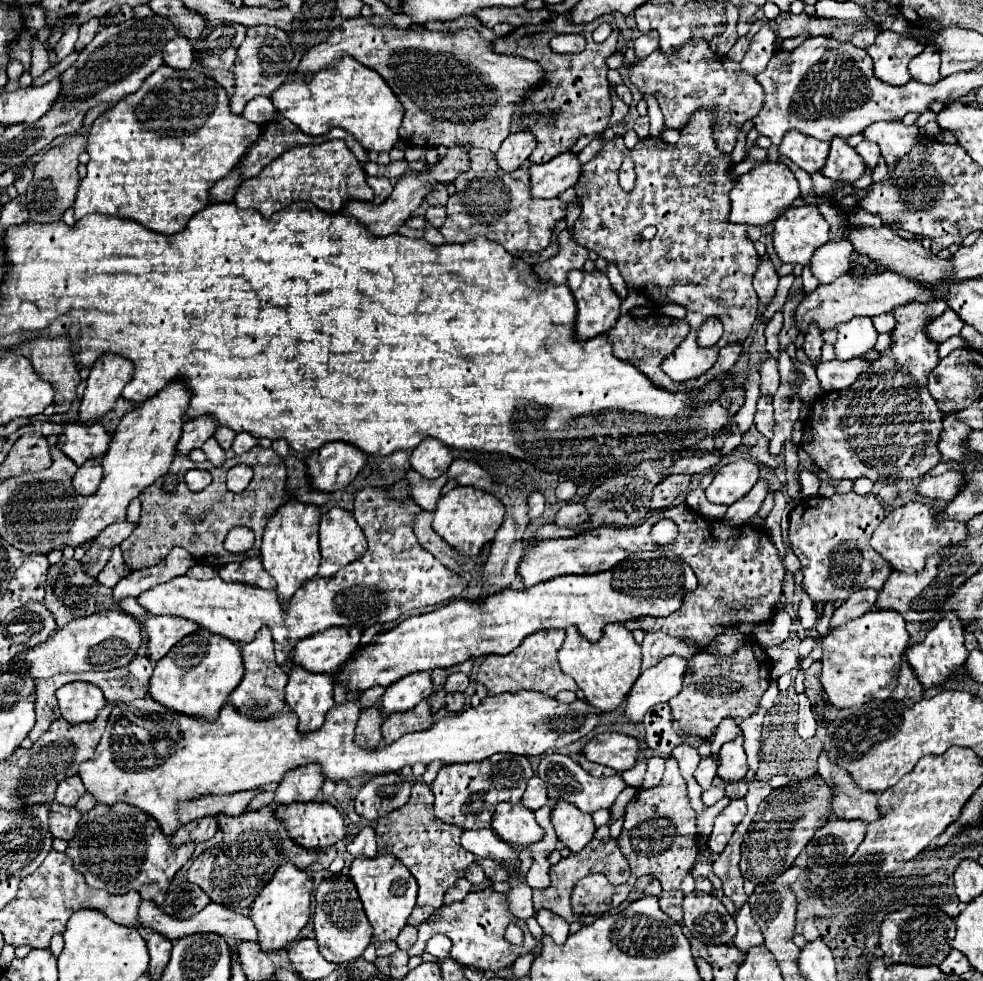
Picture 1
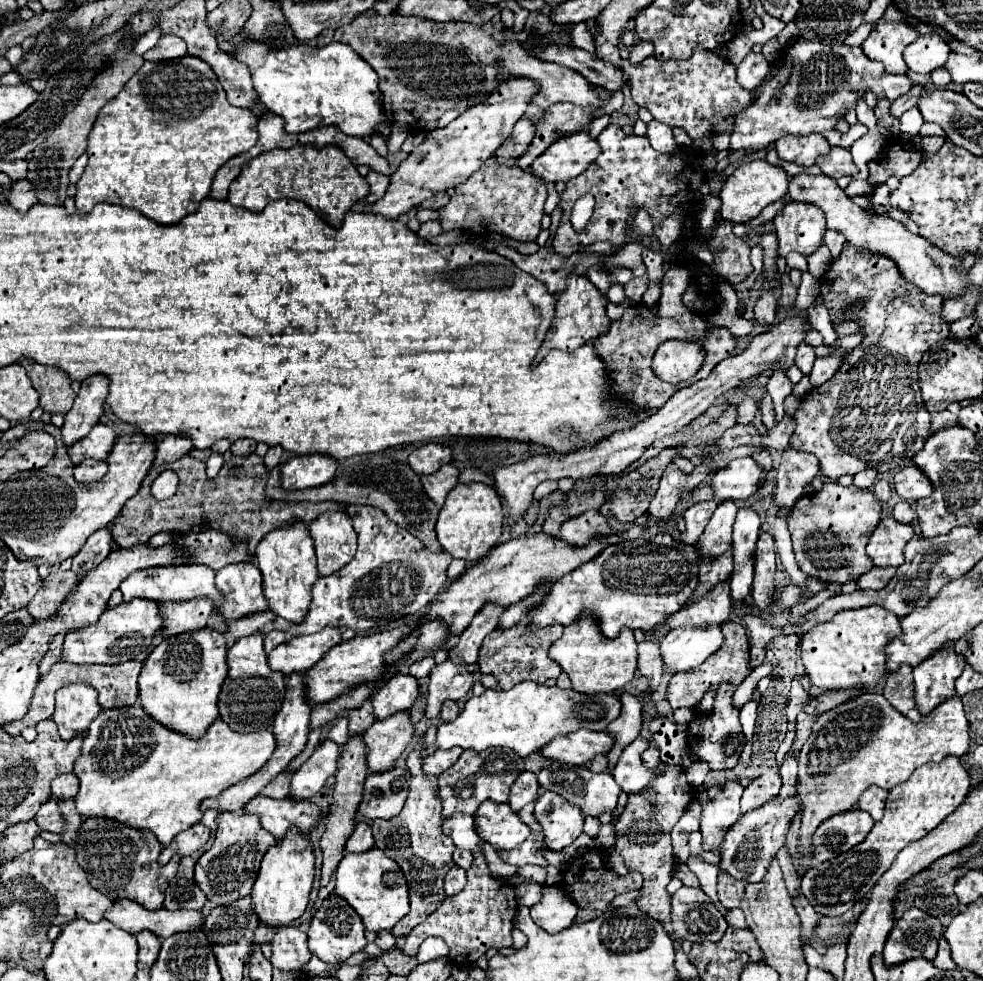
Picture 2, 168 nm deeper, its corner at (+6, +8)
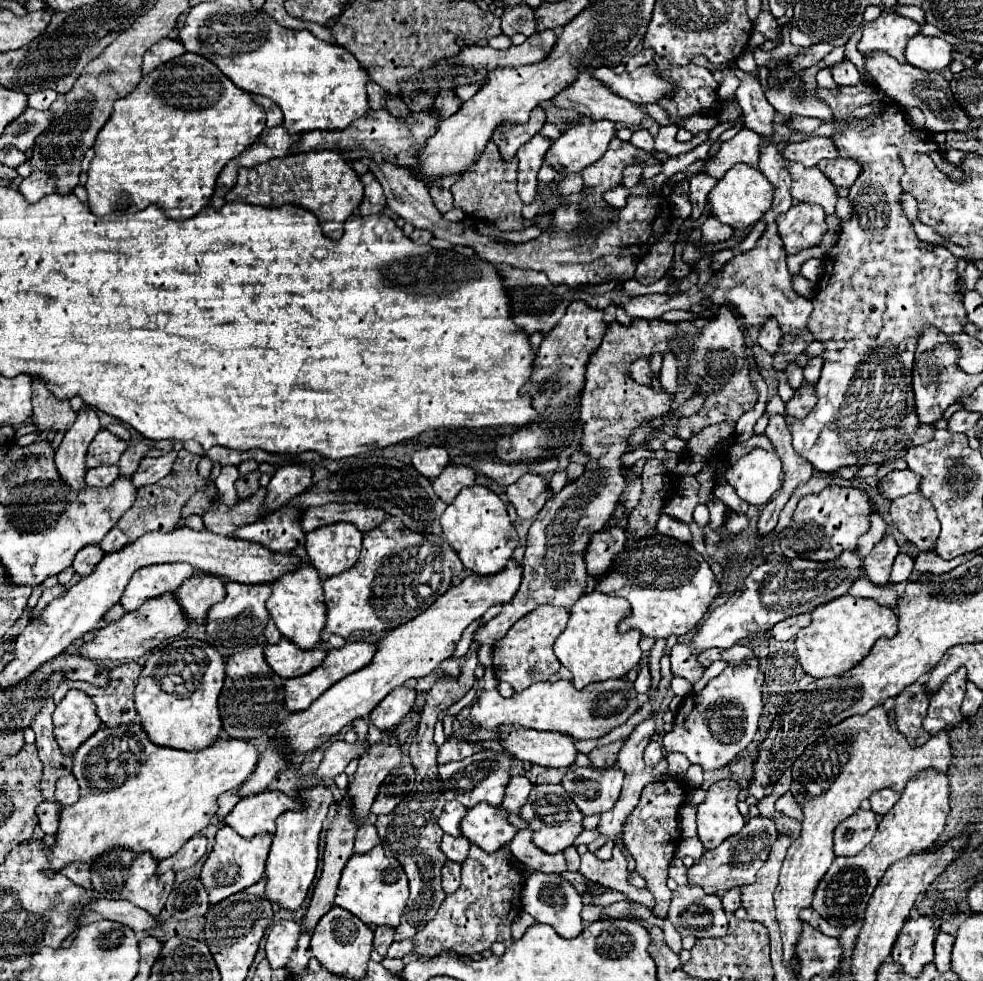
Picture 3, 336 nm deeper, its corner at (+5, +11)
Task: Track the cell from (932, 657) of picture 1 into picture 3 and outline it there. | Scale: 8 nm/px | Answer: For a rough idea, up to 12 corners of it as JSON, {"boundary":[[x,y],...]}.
{"boundary":[[965,669],[929,697],[923,729],[937,735],[961,725]]}

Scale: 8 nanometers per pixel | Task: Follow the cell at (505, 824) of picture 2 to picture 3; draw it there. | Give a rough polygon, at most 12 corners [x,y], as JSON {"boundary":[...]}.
{"boundary":[[471,807],[459,829],[487,853],[509,845],[517,829],[501,807]]}

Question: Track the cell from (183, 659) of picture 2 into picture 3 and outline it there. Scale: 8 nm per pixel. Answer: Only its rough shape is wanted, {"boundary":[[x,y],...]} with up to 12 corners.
{"boundary":[[175,639],[147,659],[135,709],[151,743],[221,735],[219,651]]}

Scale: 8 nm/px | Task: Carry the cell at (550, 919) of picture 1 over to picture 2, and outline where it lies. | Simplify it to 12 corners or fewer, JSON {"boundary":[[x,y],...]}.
{"boundary":[[546,886],[530,908],[548,934],[574,922],[576,902],[558,886]]}

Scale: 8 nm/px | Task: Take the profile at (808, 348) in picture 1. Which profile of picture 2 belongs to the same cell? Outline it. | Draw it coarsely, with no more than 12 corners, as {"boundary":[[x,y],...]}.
{"boundary":[[802,342],[796,352],[796,366],[802,374],[812,370],[814,348]]}

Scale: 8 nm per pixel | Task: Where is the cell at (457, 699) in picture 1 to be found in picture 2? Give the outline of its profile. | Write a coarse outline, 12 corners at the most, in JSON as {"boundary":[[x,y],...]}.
{"boundary":[[446,700],[440,712],[444,722],[450,722],[460,712],[458,702]]}

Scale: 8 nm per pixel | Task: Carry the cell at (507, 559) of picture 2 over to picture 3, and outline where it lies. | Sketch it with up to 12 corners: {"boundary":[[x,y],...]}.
{"boundary":[[521,565],[465,577],[377,641],[367,667],[275,727],[307,753],[453,655]]}

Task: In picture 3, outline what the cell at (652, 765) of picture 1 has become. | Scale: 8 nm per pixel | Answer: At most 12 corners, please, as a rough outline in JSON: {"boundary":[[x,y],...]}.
{"boundary":[[651,741],[645,749],[645,763],[655,765],[663,759],[663,745]]}

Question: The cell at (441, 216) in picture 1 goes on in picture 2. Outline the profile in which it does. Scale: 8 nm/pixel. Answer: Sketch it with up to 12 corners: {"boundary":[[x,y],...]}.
{"boundary":[[438,220],[420,226],[418,236],[428,240],[442,232]]}

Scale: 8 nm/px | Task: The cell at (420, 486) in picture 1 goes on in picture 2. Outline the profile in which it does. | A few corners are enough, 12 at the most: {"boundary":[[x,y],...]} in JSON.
{"boundary":[[442,466],[422,476],[422,488],[440,508],[458,484],[458,468]]}

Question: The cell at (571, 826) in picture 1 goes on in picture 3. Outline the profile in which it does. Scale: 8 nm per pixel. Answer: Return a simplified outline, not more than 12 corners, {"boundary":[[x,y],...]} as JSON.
{"boundary":[[535,785],[519,817],[545,853],[573,845],[581,811],[561,785]]}

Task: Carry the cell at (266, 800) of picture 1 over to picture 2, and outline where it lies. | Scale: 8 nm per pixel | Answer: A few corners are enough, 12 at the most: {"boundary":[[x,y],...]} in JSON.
{"boundary":[[278,774],[260,794],[286,798],[290,776]]}

